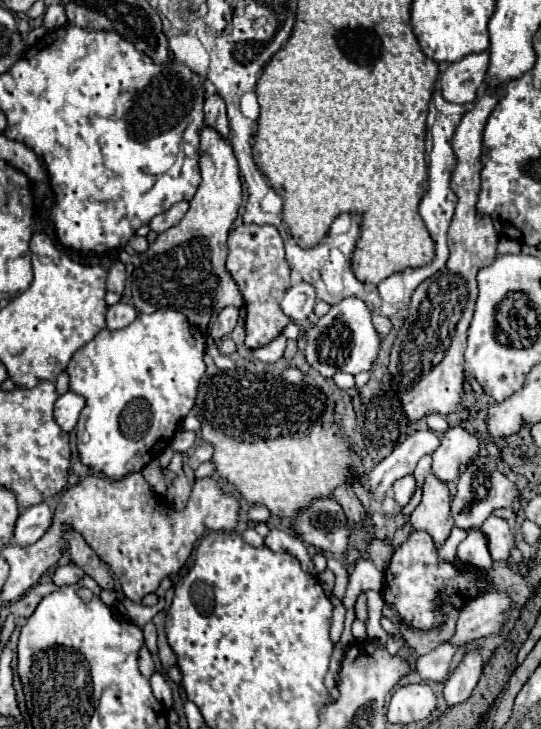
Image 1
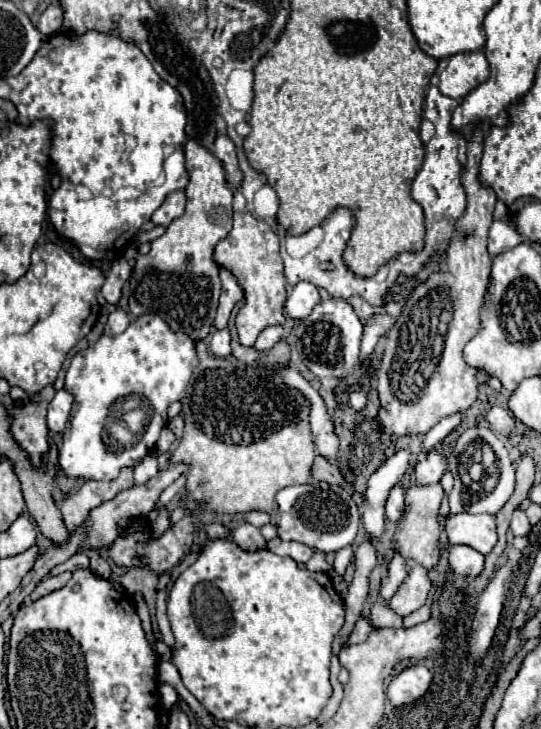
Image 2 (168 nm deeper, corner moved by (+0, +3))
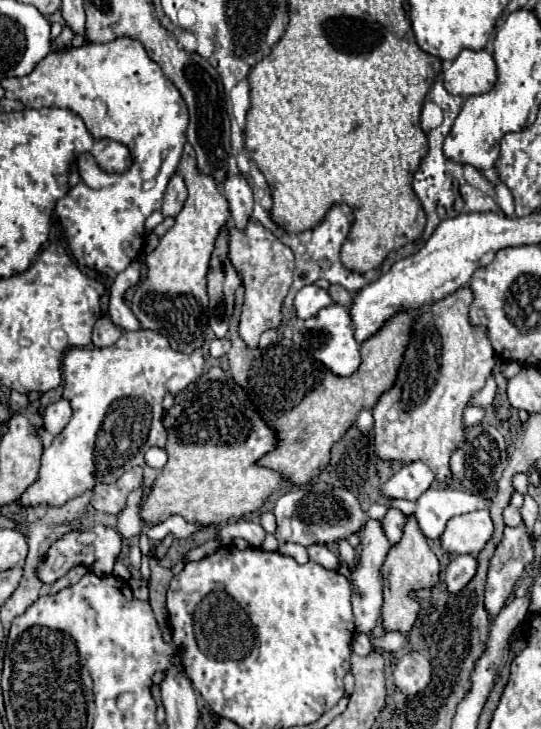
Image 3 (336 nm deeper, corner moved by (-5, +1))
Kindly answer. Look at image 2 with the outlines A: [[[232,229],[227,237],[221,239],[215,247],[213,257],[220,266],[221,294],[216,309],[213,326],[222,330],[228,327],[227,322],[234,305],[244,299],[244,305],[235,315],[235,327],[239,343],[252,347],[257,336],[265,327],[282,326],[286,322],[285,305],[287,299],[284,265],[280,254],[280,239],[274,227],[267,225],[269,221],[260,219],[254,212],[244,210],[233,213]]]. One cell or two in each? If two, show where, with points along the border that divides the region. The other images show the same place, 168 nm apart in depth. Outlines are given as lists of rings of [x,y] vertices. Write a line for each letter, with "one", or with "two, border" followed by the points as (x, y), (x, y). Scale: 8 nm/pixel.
A: two, border (220, 267), (226, 268), (236, 278), (244, 298)

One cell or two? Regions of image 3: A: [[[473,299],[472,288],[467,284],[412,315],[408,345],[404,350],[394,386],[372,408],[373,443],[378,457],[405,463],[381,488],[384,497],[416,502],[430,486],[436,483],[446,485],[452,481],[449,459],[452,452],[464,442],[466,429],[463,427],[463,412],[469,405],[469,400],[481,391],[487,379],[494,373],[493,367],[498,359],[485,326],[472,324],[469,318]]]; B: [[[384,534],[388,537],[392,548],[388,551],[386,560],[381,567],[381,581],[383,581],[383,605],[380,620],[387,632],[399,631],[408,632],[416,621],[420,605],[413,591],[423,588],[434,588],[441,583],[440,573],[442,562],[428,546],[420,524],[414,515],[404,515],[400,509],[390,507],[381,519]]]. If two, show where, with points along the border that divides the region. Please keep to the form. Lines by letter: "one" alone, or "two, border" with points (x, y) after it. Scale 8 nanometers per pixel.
A: two, border (405, 464), (411, 460), (423, 460), (434, 473), (436, 482)
B: two, border (407, 516), (403, 524), (401, 537), (393, 546)

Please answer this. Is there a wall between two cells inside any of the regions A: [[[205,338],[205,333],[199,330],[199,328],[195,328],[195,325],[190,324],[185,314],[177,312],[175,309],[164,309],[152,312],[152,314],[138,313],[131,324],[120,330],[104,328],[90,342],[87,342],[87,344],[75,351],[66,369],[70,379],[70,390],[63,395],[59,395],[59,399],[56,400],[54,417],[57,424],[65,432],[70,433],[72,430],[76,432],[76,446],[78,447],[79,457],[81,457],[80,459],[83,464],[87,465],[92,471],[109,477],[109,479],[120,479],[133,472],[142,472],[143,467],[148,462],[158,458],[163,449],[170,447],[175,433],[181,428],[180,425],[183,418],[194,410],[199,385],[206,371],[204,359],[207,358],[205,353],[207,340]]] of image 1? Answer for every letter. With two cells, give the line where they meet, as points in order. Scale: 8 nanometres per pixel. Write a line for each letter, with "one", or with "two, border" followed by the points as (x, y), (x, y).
A: two, border (70, 389), (82, 395), (86, 402), (80, 411), (74, 429)

